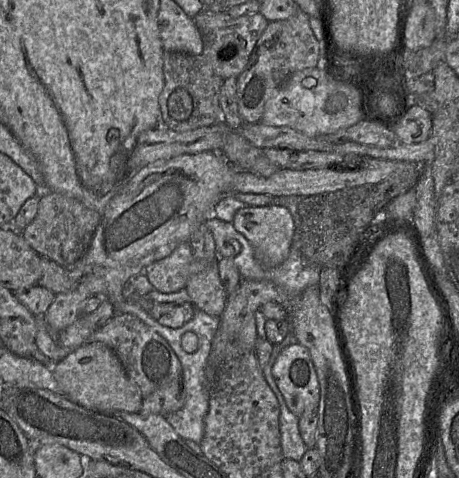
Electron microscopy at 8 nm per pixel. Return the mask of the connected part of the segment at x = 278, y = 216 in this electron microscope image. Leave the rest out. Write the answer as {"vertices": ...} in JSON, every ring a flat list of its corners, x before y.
{"vertices":[[280,205,265,207,248,206,239,209,234,216,233,227,252,245,256,259,267,268,281,265,289,255,295,231,295,223,290,211]]}

